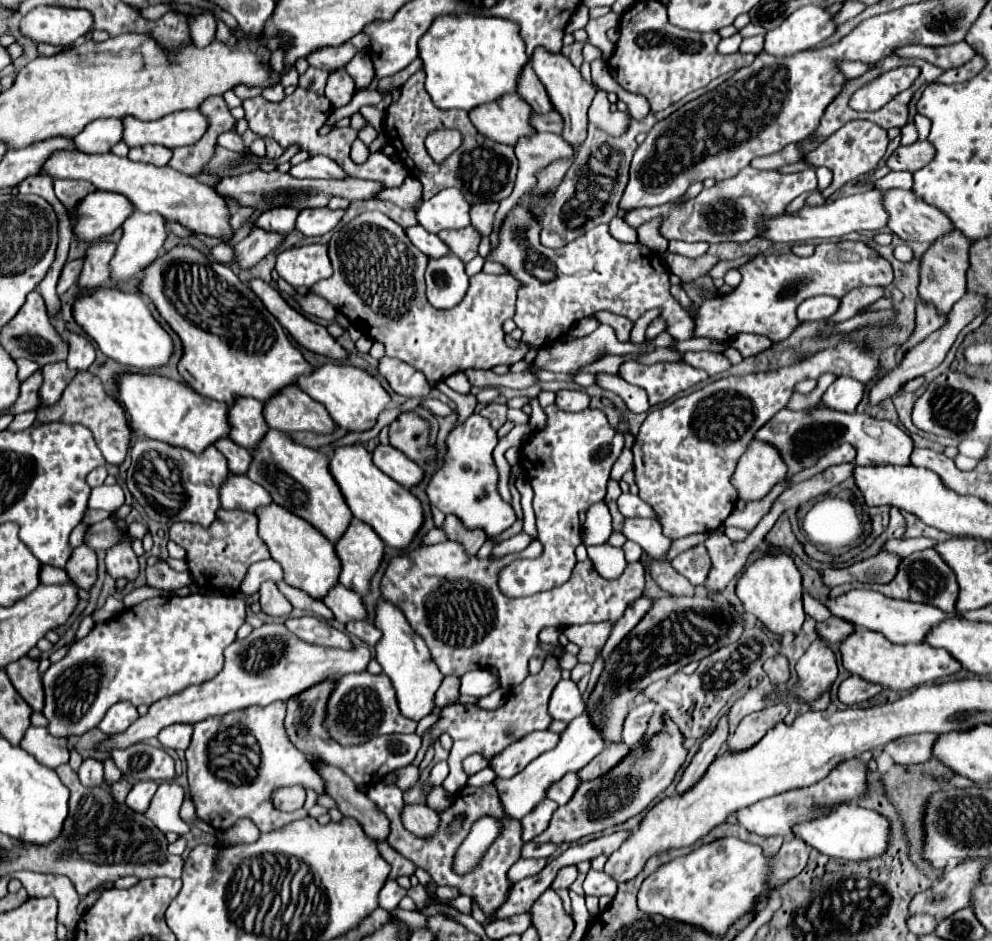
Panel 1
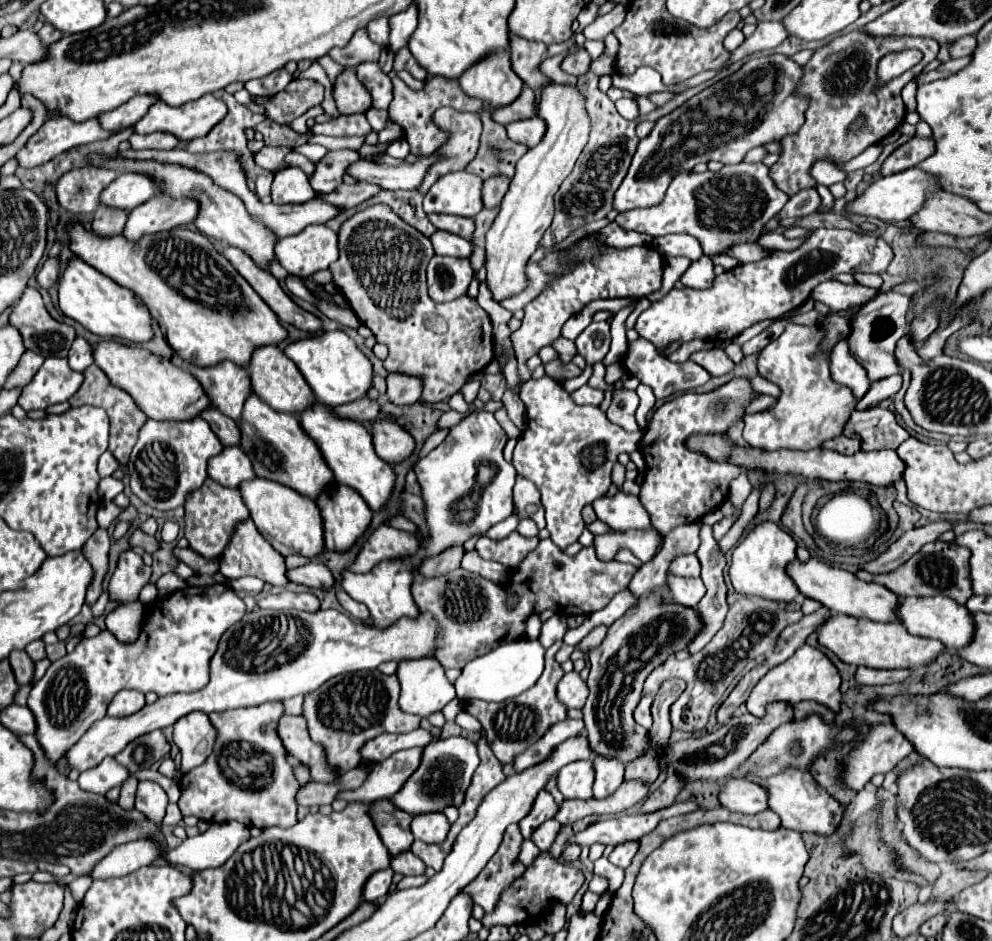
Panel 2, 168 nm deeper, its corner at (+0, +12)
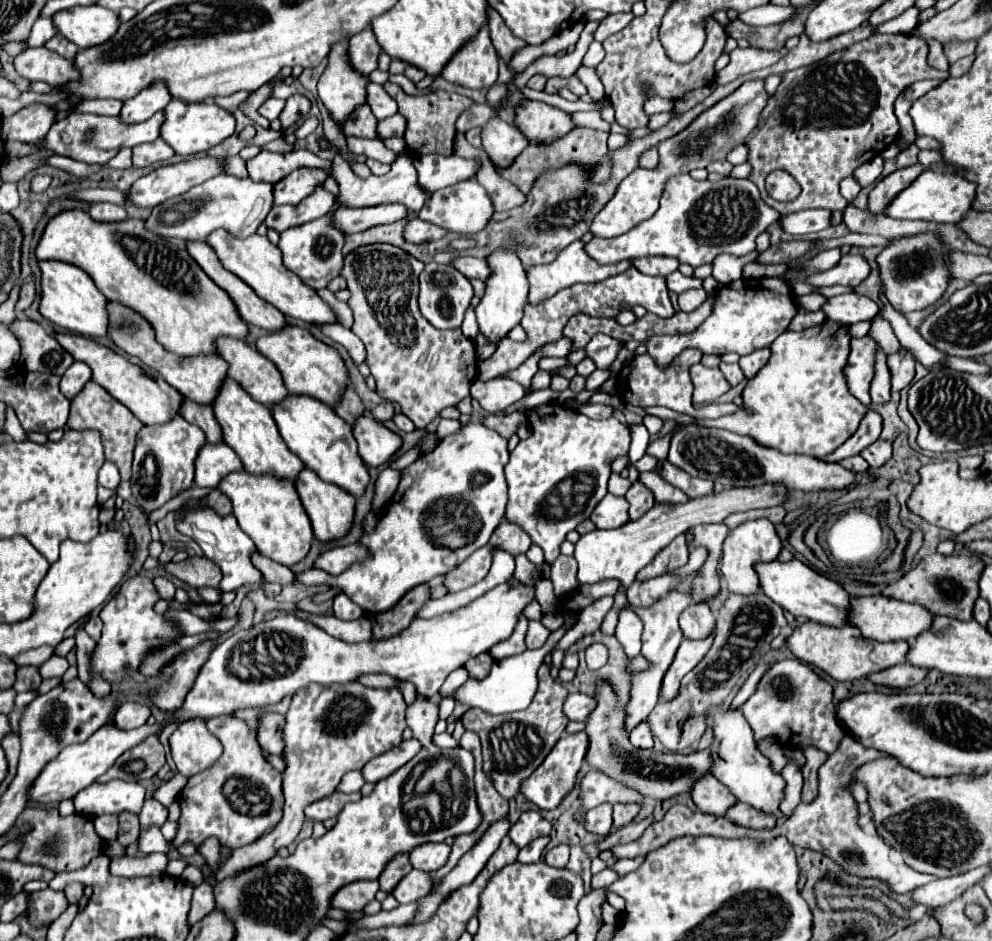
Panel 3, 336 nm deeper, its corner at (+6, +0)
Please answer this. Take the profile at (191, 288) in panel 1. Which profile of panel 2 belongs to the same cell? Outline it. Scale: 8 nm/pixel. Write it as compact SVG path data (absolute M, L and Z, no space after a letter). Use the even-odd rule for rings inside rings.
M72 224L70 248L86 264L98 268L102 274L110 276L114 282L136 292L136 296L146 304L152 318L158 320L172 350L188 364L198 368L210 368L224 360L230 360L242 368L248 366L250 356L260 346L276 346L288 338L288 330L280 324L272 308L254 292L254 288L236 272L236 268L214 248L214 244L200 232L188 228L174 228L170 232L158 232L140 238L138 242L128 242L124 236L98 238L86 232L80 224Z

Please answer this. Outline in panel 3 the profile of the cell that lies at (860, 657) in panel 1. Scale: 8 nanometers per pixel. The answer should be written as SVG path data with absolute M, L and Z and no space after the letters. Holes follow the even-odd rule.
M804 622L804 624L796 626L792 630L792 634L786 638L786 642L788 642L790 652L798 660L820 668L822 672L826 672L828 676L832 676L834 680L840 680L840 682L852 682L852 680L864 678L872 672L880 672L884 668L904 664L904 662L908 662L906 654L910 648L908 642L904 642L904 640L876 642L876 640L864 638L860 634L860 630L856 630L852 626L836 628L836 626L816 624L816 622Z

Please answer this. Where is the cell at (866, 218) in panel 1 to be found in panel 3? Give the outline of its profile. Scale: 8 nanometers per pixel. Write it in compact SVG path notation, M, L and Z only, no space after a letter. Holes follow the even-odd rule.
M924 170L906 190L902 190L892 200L892 204L884 210L884 214L890 218L900 218L900 220L930 220L930 222L958 224L964 218L964 212L972 210L974 196L976 196L974 182L952 172Z

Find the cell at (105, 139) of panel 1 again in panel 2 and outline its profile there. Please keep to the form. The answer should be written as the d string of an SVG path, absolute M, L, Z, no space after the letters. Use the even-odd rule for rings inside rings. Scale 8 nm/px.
M134 96L126 104L98 116L98 122L102 124L102 128L106 128L110 132L116 132L120 128L128 128L134 122L138 122L146 114L150 104L154 104L156 100L158 100L156 96Z

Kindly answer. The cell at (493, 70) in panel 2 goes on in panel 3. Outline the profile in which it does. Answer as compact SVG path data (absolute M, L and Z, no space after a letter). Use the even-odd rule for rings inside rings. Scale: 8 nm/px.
M480 28L468 46L460 48L456 56L444 66L440 76L464 88L490 88L498 78L498 54L492 46L488 28Z

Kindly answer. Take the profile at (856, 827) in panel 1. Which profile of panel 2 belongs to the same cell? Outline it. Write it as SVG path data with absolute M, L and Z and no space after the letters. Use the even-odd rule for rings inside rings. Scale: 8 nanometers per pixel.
M788 768L786 772L772 776L768 780L760 780L760 778L750 778L750 780L768 788L770 810L774 810L782 818L782 826L798 830L798 832L810 832L816 836L826 836L826 838L838 832L846 808L836 798L832 798L826 792L826 788L822 788L812 778L810 772Z

